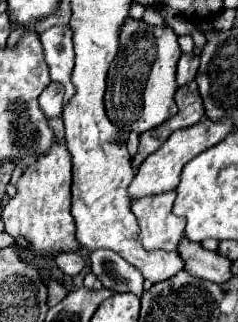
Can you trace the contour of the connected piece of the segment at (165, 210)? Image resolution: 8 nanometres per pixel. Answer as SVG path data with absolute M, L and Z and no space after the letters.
M175 192L157 196L143 196L131 204L131 212L139 222L139 242L145 250L177 250L181 236L185 236L185 218L171 212Z

